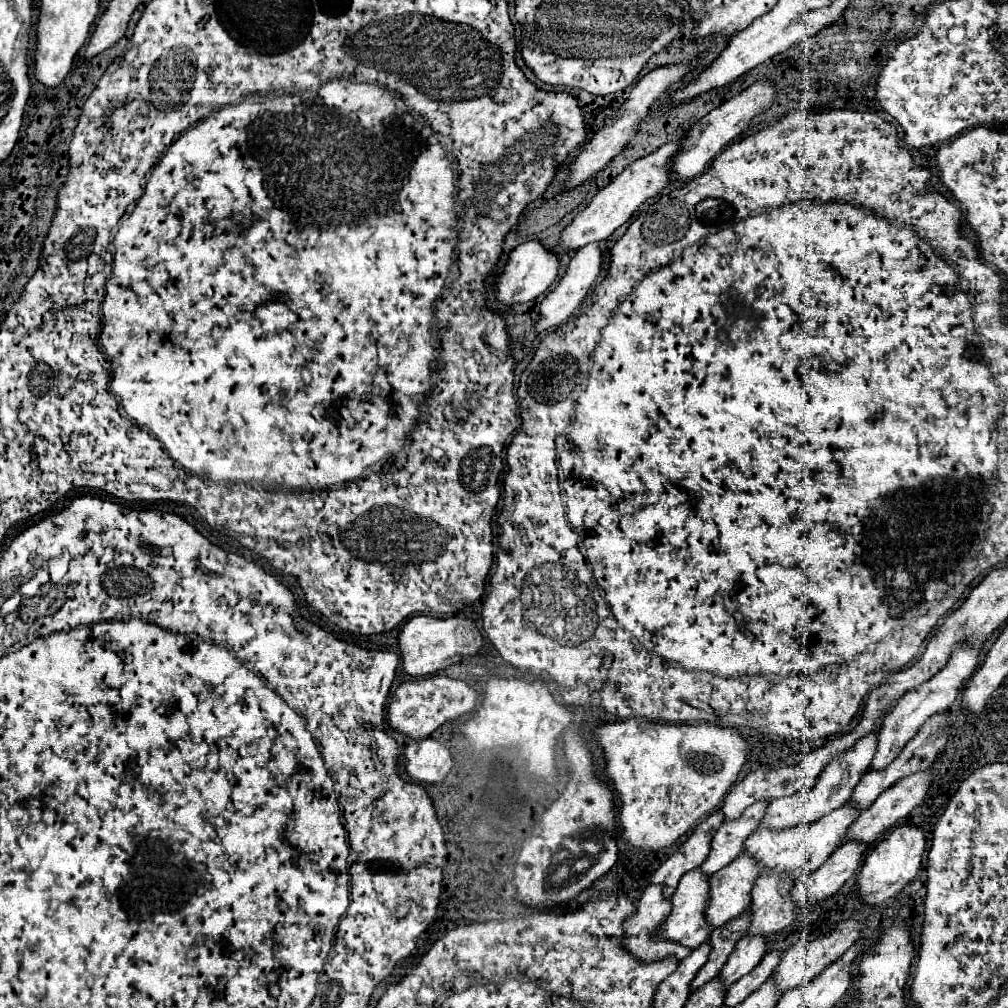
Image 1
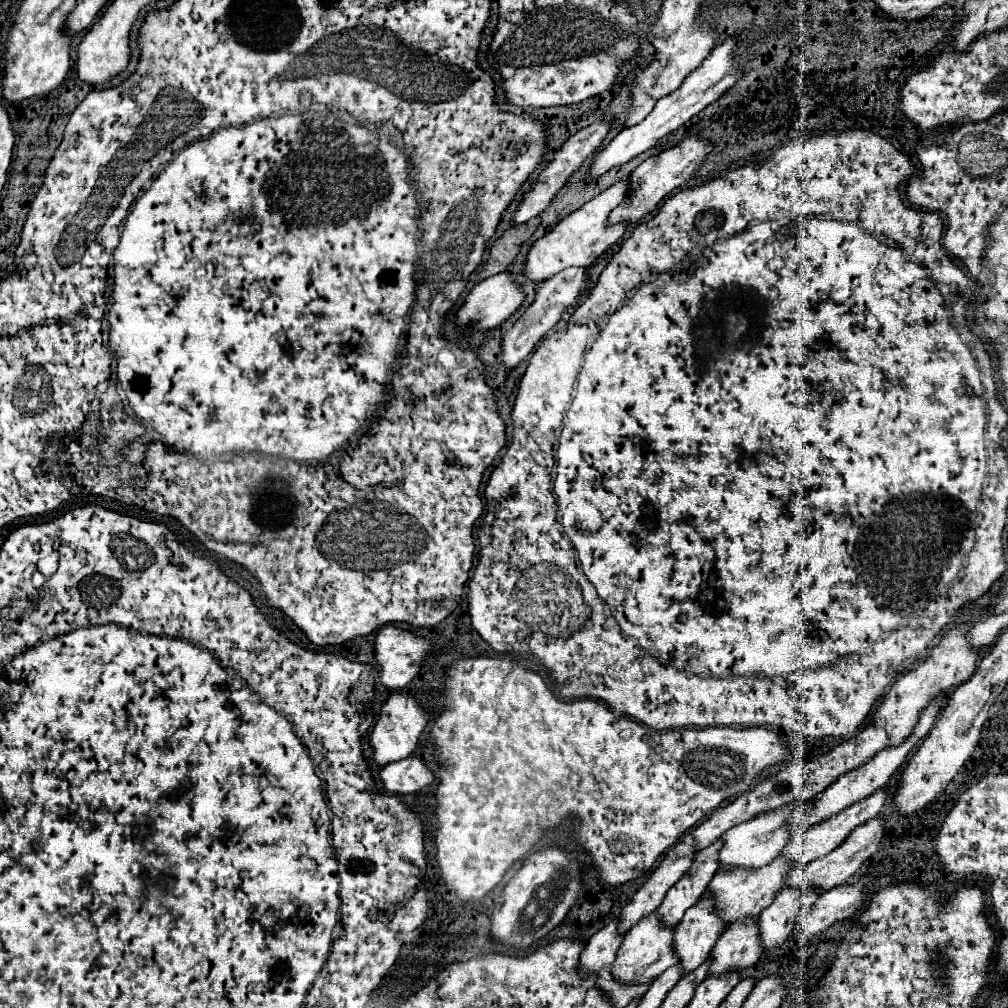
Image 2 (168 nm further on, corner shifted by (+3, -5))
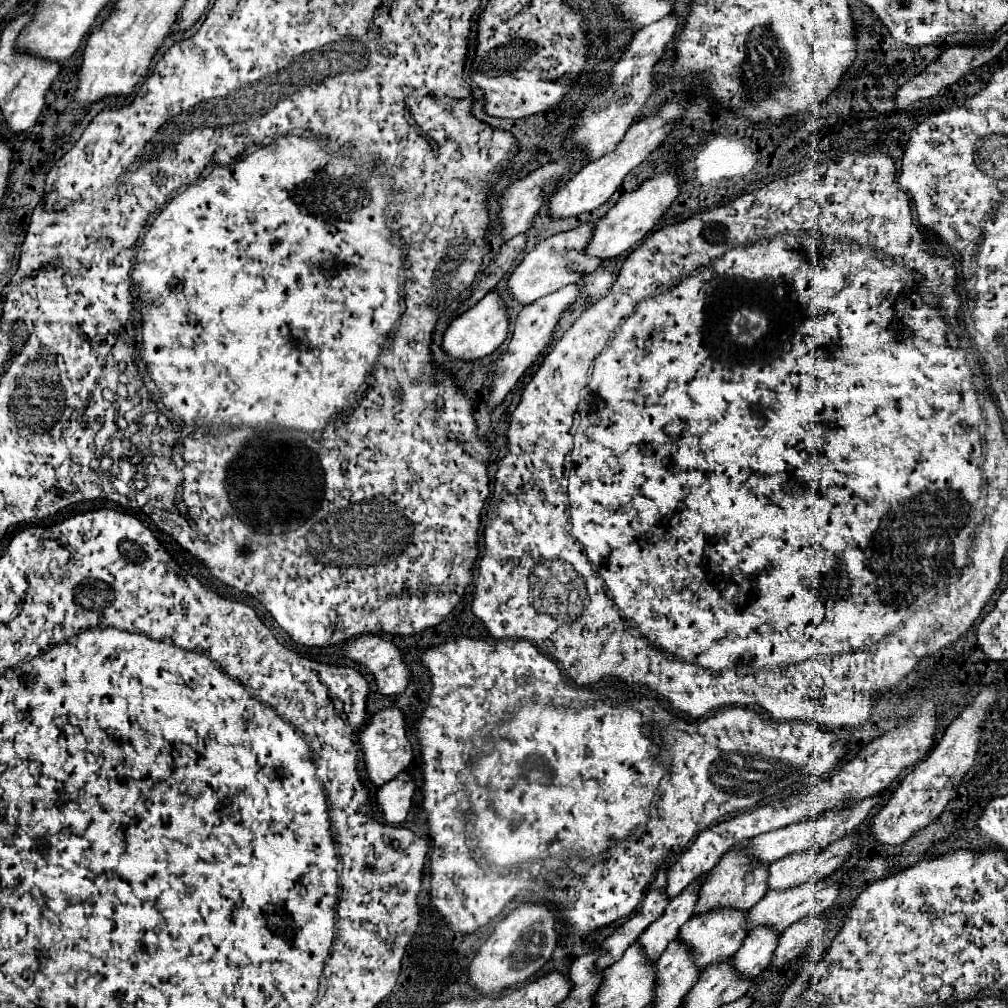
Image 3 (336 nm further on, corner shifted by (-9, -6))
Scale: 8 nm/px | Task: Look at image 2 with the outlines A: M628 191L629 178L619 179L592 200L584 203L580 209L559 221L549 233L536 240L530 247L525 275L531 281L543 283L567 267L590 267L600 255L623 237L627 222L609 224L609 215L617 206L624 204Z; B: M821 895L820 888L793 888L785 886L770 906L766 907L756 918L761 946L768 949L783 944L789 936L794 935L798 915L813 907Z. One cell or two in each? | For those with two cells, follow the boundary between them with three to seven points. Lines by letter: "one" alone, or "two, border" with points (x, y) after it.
A: one
B: one

